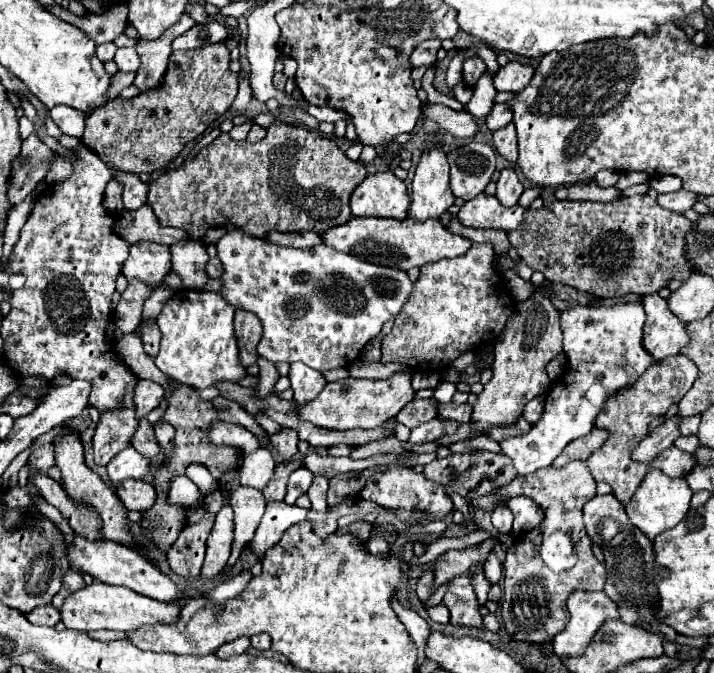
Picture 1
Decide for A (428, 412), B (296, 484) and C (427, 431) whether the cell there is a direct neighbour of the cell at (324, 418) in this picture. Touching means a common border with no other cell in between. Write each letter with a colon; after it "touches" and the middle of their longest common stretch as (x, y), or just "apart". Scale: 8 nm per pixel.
A: touches (404, 405)
B: apart
C: apart

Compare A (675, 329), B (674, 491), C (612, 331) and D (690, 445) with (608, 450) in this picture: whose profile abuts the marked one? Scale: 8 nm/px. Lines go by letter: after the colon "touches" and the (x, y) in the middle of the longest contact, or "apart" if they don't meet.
A: touches (669, 355)
B: touches (646, 475)
C: touches (620, 390)
D: touches (682, 449)

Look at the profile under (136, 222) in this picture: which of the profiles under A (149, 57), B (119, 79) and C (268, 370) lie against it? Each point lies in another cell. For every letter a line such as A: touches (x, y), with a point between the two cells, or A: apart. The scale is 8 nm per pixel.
A: apart
B: apart
C: apart

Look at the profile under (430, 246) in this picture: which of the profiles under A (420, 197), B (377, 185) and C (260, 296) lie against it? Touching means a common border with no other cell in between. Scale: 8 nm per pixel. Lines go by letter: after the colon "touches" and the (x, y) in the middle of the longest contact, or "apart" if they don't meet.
A: touches (422, 221)
B: touches (381, 217)
C: touches (362, 259)

